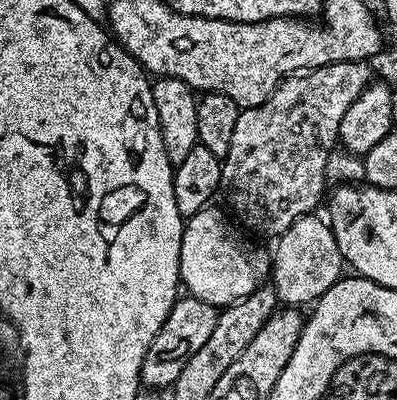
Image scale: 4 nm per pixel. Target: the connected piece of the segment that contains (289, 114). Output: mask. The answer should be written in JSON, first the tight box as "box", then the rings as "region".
{"box":[221,61,372,240],"region":[[[365,61],[333,62],[315,70],[292,74],[274,89],[264,104],[239,109],[232,144],[228,144],[226,157],[221,159],[221,189],[224,194],[226,190],[226,198],[231,206],[229,209],[232,214],[234,209],[233,217],[243,227],[246,225],[252,233],[263,234],[274,240],[292,228],[300,216],[313,214],[319,209],[318,201],[322,193],[324,198],[328,190],[326,165],[332,160],[336,149],[340,120],[344,120],[344,112],[352,108],[356,96],[360,96],[360,92],[364,92],[364,88],[372,81],[366,66],[369,65]]]}

